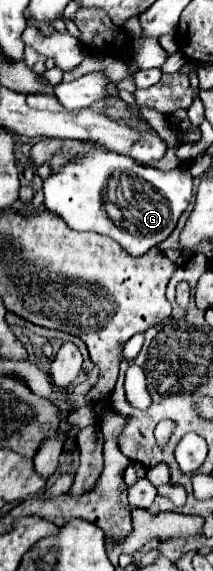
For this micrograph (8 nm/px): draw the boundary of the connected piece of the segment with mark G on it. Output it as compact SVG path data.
M91 149L85 155L75 155L73 159L69 159L69 163L61 167L61 171L51 173L43 181L45 207L49 211L55 211L59 217L63 217L65 223L75 231L93 231L115 239L133 257L147 253L151 247L159 245L171 235L189 199L192 199L192 192L193 177L185 165L173 171L159 171L139 165L127 155L111 153L105 149Z

